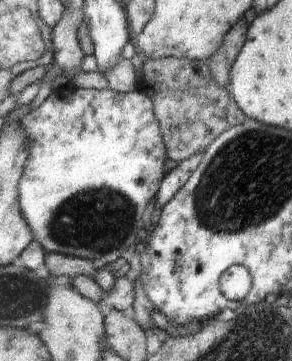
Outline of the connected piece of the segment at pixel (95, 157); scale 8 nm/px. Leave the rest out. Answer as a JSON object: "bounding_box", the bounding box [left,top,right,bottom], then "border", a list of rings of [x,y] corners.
{"bounding_box":[17,84,167,266],"border":[[[67,84],[52,90],[51,94],[43,100],[41,106],[28,110],[27,115],[21,118],[21,128],[27,138],[27,148],[29,148],[29,158],[23,168],[23,176],[19,180],[17,192],[19,192],[19,206],[25,222],[29,224],[33,238],[45,248],[49,253],[61,253],[81,257],[85,260],[93,260],[100,266],[115,262],[117,258],[127,255],[129,248],[135,246],[138,240],[148,231],[142,223],[142,216],[150,201],[156,197],[161,180],[167,174],[164,166],[167,161],[167,150],[165,148],[163,136],[159,128],[159,122],[154,115],[154,106],[150,95],[136,88],[133,92],[120,93],[109,88],[107,89],[84,89]]]}

